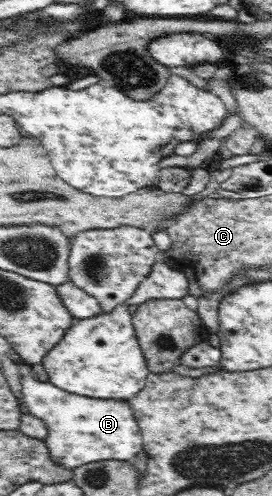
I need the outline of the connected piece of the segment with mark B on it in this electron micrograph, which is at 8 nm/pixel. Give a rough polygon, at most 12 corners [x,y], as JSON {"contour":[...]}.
{"contour":[[20,367],[28,413],[66,470],[132,461],[143,440],[124,400],[75,395]]}

